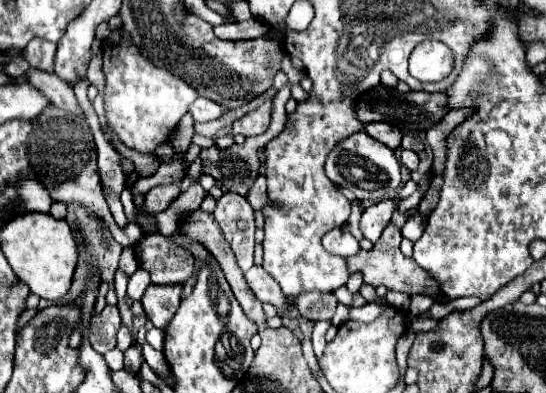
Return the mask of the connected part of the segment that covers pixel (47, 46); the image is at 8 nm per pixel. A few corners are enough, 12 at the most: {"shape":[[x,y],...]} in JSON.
{"shape":[[34,37],[22,57],[52,71],[56,43]]}

